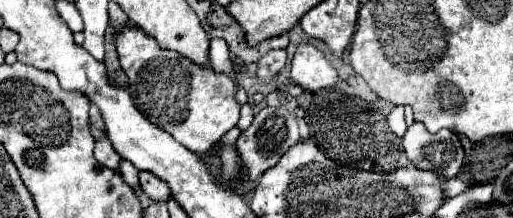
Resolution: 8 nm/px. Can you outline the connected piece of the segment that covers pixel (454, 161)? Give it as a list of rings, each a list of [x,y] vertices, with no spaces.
[[[421,122],[407,128],[403,136],[403,148],[407,158],[423,170],[437,172],[441,178],[453,178],[463,166],[463,146],[455,132],[441,130],[437,134],[427,132]]]

